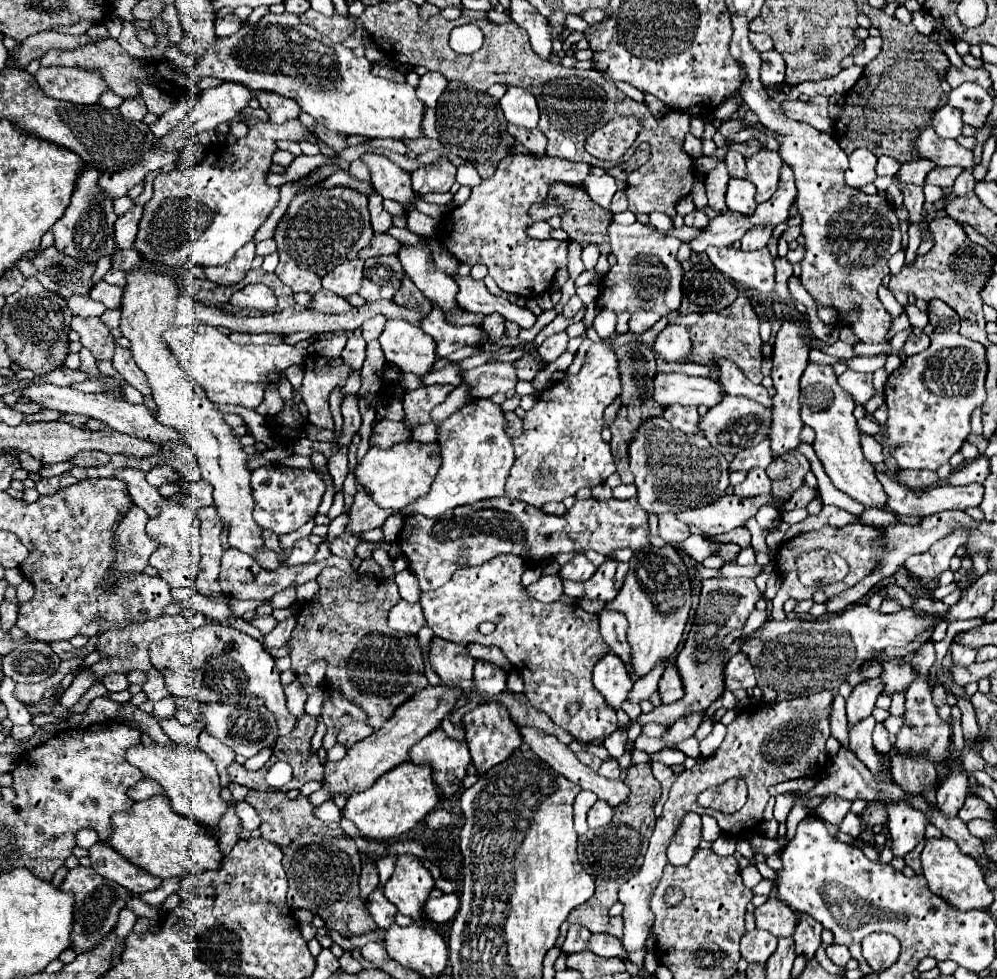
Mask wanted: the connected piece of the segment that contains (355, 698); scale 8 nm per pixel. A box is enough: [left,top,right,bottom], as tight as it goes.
[291,568,427,730]

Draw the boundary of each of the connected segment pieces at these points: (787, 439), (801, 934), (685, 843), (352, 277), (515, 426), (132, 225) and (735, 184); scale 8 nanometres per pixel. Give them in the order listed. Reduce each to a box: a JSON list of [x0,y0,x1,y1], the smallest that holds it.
[[769,320,811,456],[793,914,823,958],[667,812,701,866],[323,258,363,296],[505,412,523,438],[115,204,143,248],[727,178,757,214]]

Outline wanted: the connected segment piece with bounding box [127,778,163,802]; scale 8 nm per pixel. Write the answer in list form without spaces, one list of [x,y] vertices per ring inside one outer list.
[[[141,780],[139,784],[135,784],[133,788],[129,788],[129,792],[127,792],[135,802],[139,802],[139,800],[147,800],[147,798],[151,798],[151,796],[157,796],[157,794],[163,794],[163,788],[155,782],[155,780]]]

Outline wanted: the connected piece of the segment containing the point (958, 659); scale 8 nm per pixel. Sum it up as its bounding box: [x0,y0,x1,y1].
[951,644,975,666]

